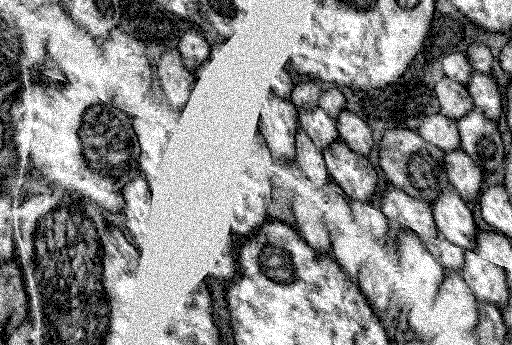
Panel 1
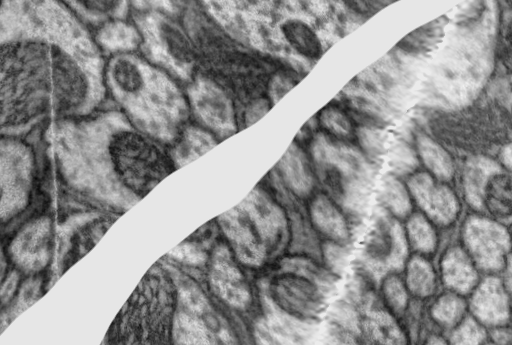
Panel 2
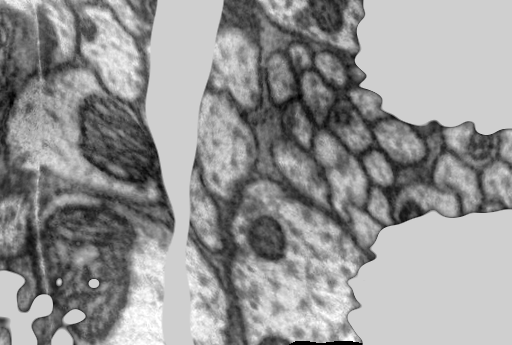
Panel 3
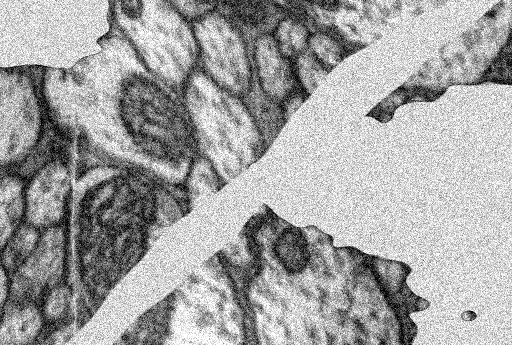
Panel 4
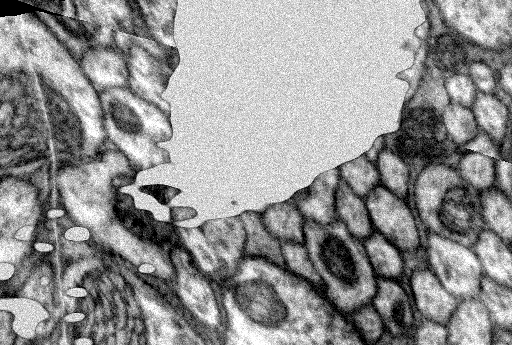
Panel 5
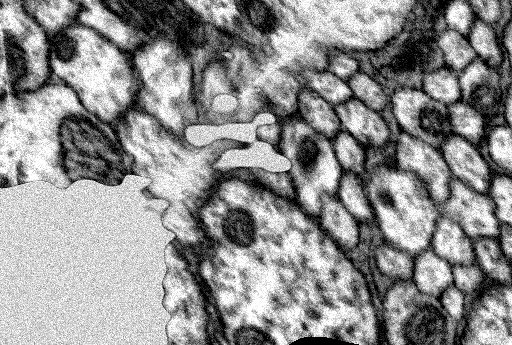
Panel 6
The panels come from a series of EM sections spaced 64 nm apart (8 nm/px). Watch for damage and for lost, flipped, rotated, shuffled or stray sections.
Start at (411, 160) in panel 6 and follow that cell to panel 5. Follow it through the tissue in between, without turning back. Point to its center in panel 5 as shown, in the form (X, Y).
(455, 266)

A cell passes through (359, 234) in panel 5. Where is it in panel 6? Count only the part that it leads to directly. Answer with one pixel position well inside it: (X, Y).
(317, 112)

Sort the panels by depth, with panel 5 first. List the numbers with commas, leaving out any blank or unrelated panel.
5, 2, 1, 4, 6, 3

